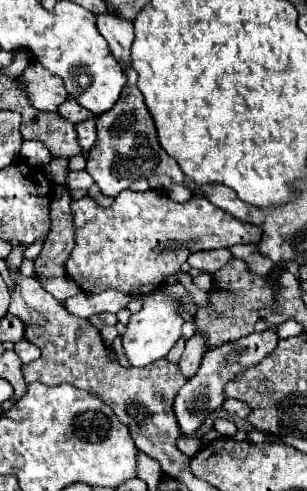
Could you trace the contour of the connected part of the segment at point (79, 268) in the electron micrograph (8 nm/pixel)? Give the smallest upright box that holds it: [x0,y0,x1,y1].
[66,189,262,294]

